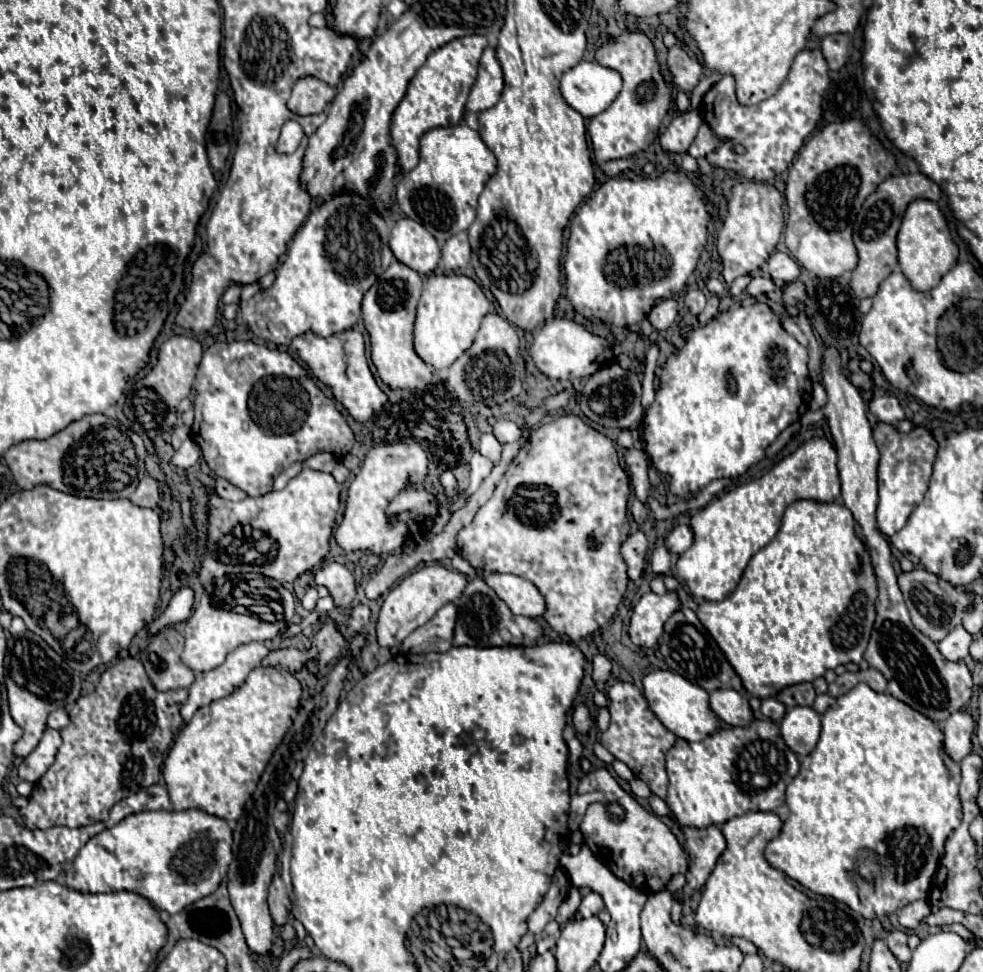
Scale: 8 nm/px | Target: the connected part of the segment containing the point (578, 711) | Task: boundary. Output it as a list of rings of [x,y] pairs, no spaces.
[[[576,705],[576,707],[574,707],[572,723],[574,723],[574,727],[576,727],[578,733],[584,733],[584,735],[586,735],[586,733],[590,731],[590,727],[594,725],[594,721],[592,721],[590,711],[588,711],[586,705]]]

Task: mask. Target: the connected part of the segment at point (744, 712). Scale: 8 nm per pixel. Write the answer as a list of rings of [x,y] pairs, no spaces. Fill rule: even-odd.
[[[714,689],[708,697],[712,713],[732,727],[744,727],[754,719],[748,699],[734,689]]]

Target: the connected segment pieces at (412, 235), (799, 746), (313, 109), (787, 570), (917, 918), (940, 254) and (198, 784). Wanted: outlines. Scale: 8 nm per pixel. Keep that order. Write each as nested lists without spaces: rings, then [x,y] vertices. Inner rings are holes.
[[[402,217],[392,227],[390,249],[396,259],[420,275],[428,275],[440,261],[440,247],[436,239],[410,217]]]
[[[792,707],[780,721],[780,731],[786,745],[798,753],[808,755],[820,737],[820,715],[812,707]]]
[[[308,75],[300,77],[294,87],[292,95],[288,99],[288,109],[294,111],[296,115],[314,115],[322,113],[324,107],[334,99],[336,91],[328,87],[328,83]]]
[[[800,499],[800,501],[794,501],[794,503],[790,503],[786,507],[780,531],[776,533],[776,537],[764,549],[760,549],[748,561],[748,567],[744,569],[744,575],[742,575],[738,587],[724,601],[702,601],[698,605],[696,615],[700,617],[702,625],[708,629],[708,633],[714,637],[714,641],[720,645],[720,649],[728,657],[730,665],[740,675],[746,693],[752,695],[752,697],[758,697],[758,699],[766,699],[766,697],[776,695],[784,687],[790,687],[790,685],[796,685],[796,683],[804,683],[804,681],[814,681],[814,679],[822,677],[828,669],[836,669],[838,665],[860,663],[862,655],[866,651],[868,639],[870,639],[870,631],[872,631],[874,619],[876,619],[876,609],[874,609],[876,595],[878,595],[878,589],[876,589],[876,579],[874,579],[870,555],[866,551],[866,545],[854,533],[854,517],[852,517],[852,513],[838,501],[834,501],[834,503],[820,503],[820,501],[812,501],[812,499]]]
[[[914,901],[912,905],[906,905],[904,909],[900,909],[898,913],[898,923],[902,927],[908,927],[908,929],[916,929],[920,925],[920,921],[930,913],[930,905],[926,901]]]
[[[918,199],[908,205],[902,217],[896,247],[898,247],[898,263],[904,277],[910,281],[912,289],[922,293],[934,289],[940,283],[942,275],[950,271],[958,259],[958,247],[950,237],[950,229],[944,221],[940,207],[934,201],[930,203],[926,199]]]
[[[256,667],[232,695],[196,711],[164,761],[164,781],[176,811],[202,809],[220,819],[238,819],[256,789],[272,753],[284,739],[300,707],[300,681],[280,669]]]

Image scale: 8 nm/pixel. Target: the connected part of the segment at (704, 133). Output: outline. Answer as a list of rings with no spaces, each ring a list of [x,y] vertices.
[[[698,129],[698,135],[696,135],[696,139],[694,139],[694,143],[690,145],[690,149],[688,149],[688,153],[694,157],[694,159],[698,159],[698,157],[704,157],[706,153],[710,153],[710,151],[714,151],[718,147],[718,141],[716,141],[716,137],[714,137],[714,133],[710,131],[710,129]]]

